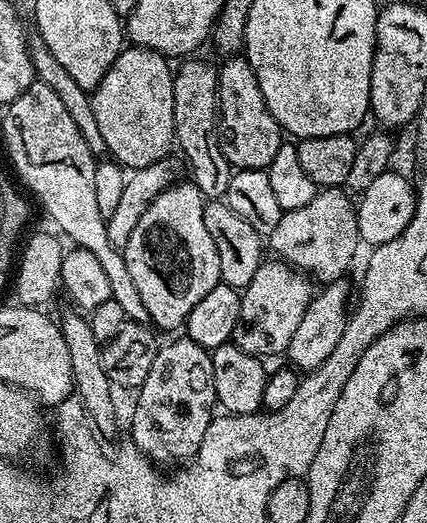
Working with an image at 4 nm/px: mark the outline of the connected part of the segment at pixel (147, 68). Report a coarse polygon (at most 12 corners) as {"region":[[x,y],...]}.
{"region":[[122,49],[91,92],[112,161],[147,168],[174,145],[170,59]]}

